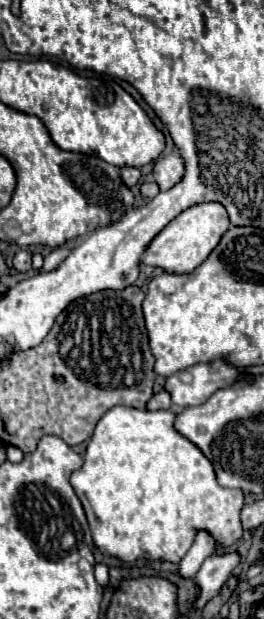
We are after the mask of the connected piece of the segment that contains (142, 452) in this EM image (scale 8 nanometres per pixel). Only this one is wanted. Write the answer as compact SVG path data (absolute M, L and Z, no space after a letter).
M116 405L98 421L84 453L84 465L72 473L70 483L86 511L94 543L102 553L122 561L146 557L178 563L190 549L198 529L208 529L220 541L220 547L228 547L242 537L242 489L224 489L218 485L212 463L192 441L174 429L174 419L176 413L170 409L148 411Z

